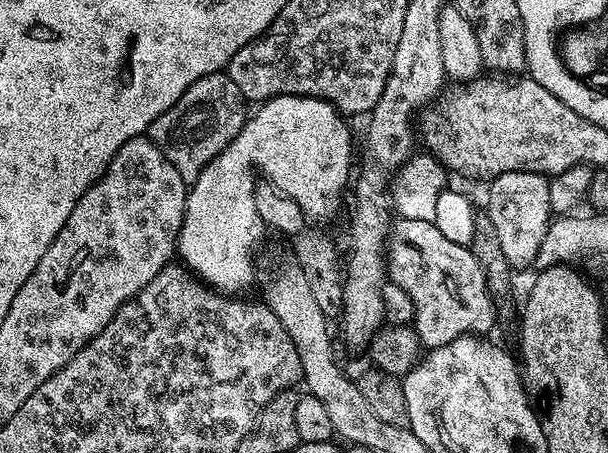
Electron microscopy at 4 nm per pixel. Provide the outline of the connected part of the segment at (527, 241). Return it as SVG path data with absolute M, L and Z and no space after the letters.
M511 172L495 176L487 188L486 214L490 222L494 222L494 234L498 234L498 246L502 246L502 254L506 254L508 267L531 269L536 257L545 251L544 239L554 219L549 177L543 172Z

